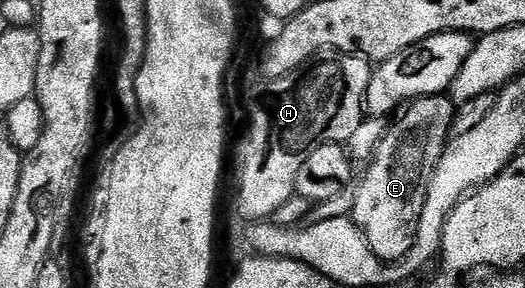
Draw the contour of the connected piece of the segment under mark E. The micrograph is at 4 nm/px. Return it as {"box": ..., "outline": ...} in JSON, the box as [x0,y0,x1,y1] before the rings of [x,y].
{"box":[352,95,455,263],"outline":[[[446,95],[411,100],[397,112],[389,124],[380,147],[369,162],[370,170],[367,171],[366,178],[360,181],[359,197],[356,199],[352,219],[355,226],[368,239],[372,251],[376,252],[378,258],[388,263],[402,258],[415,242],[418,221],[423,213],[424,200],[427,199],[431,177],[452,135],[455,110],[455,102]]]}

